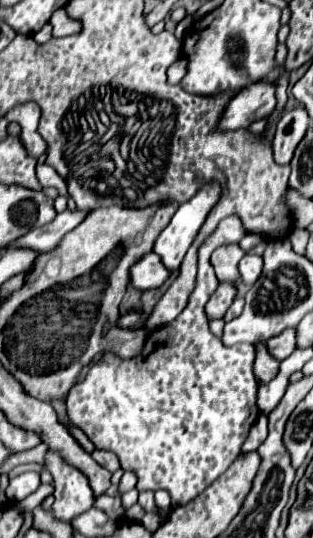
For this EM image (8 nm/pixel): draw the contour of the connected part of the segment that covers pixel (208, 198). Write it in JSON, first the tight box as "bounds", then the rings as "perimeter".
{"bounds":[153,184,221,272],"perimeter":[[[217,184],[203,186],[189,202],[177,208],[167,228],[159,234],[153,252],[161,256],[161,262],[167,266],[169,272],[179,270],[183,256],[187,254],[191,242],[195,240],[209,210],[217,204],[219,194],[221,188]]]}

